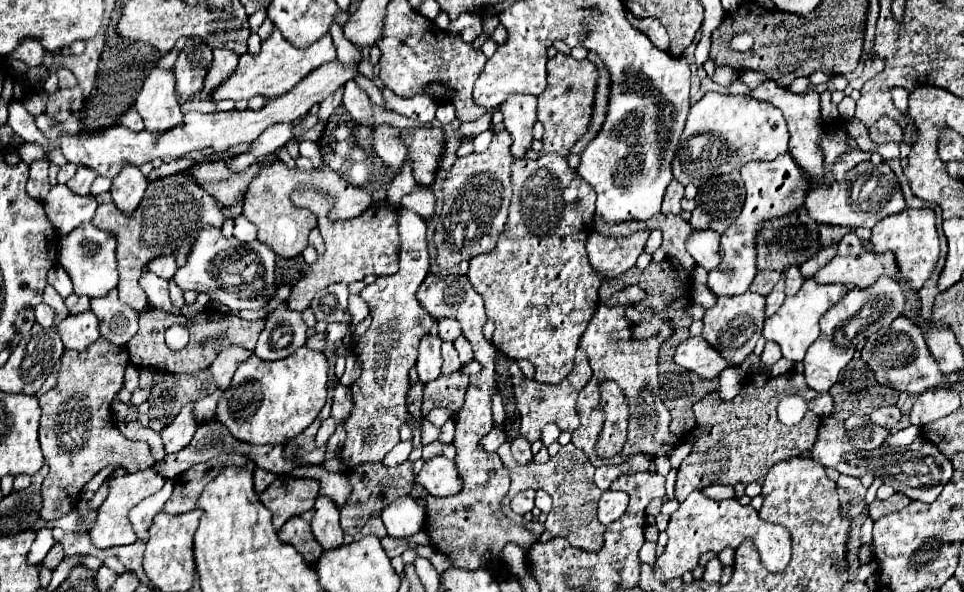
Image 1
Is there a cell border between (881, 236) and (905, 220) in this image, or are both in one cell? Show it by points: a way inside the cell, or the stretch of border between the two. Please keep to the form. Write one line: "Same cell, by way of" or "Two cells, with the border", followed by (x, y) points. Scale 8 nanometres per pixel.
Same cell, by way of (892, 228)

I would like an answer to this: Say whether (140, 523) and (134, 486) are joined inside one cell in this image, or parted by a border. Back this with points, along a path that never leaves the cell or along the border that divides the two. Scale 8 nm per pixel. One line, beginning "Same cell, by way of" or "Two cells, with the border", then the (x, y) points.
Two cells, with the border (137, 540), (136, 532), (129, 518), (129, 512), (144, 499), (160, 491), (165, 485), (166, 479)

